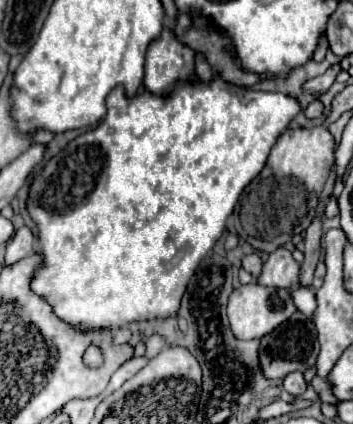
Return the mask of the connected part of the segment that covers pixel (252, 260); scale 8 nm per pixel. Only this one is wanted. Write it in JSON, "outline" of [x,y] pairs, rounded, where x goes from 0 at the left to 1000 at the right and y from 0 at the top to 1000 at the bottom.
{"outline":[[[694,599],[688,604],[688,613],[683,613],[683,627],[700,637],[700,642],[711,642],[717,651],[728,651],[734,642],[739,642],[739,608],[728,604],[728,599]]]}

